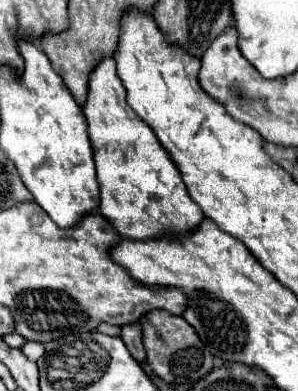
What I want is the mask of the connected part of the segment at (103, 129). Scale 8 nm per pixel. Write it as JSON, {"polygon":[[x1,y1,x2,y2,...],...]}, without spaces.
{"polygon":[[105,55,93,67,87,101,81,109,89,125,89,141,101,189,99,213,129,239,149,239,167,233,179,235,195,229,205,215,189,197,177,165,153,129,127,105,125,87,115,71,113,57]]}

